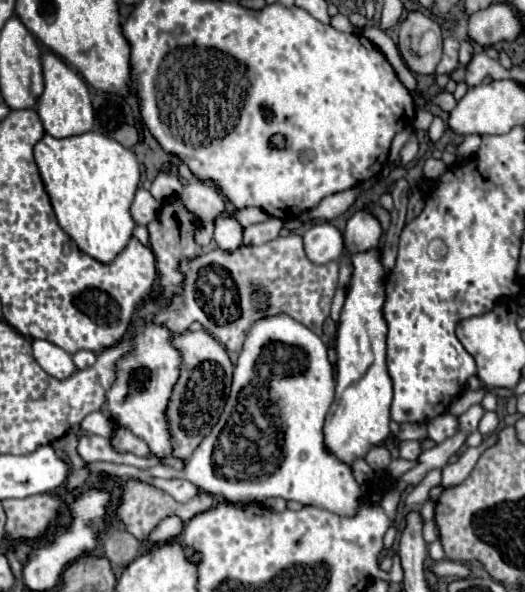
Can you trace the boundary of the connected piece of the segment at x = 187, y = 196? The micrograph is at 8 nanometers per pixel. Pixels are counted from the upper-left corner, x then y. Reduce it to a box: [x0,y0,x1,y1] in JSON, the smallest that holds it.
[180,182,226,224]

